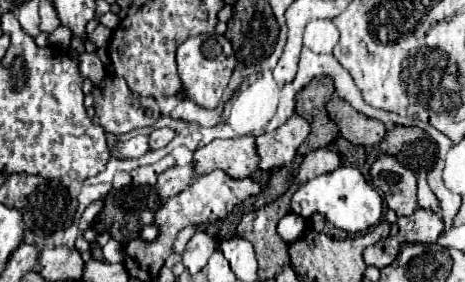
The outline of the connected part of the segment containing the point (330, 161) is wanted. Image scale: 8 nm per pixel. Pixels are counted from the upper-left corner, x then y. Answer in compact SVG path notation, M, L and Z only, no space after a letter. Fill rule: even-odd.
M318 148L304 156L304 162L300 164L300 172L298 172L298 182L304 184L314 176L336 170L338 166L340 166L340 156L336 152L332 152L328 148Z

